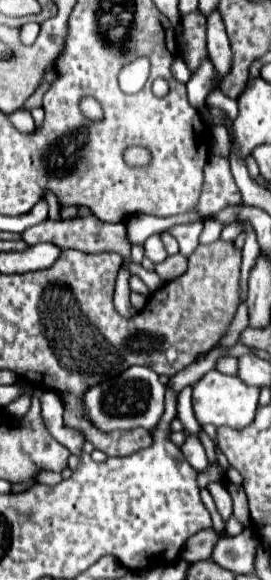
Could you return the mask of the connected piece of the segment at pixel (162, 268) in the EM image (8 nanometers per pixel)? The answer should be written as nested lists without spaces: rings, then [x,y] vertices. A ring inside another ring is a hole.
[[[182,254],[168,256],[164,264],[156,266],[156,274],[162,278],[162,282],[166,282],[170,278],[176,278],[176,276],[182,276],[186,272],[186,262],[188,262],[188,258],[182,256]]]

